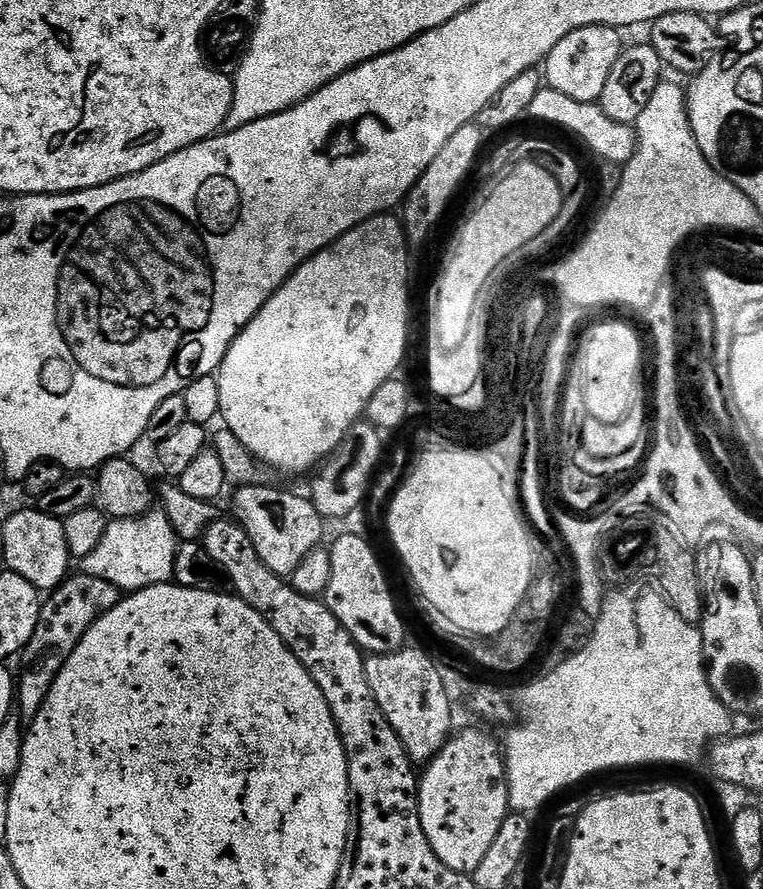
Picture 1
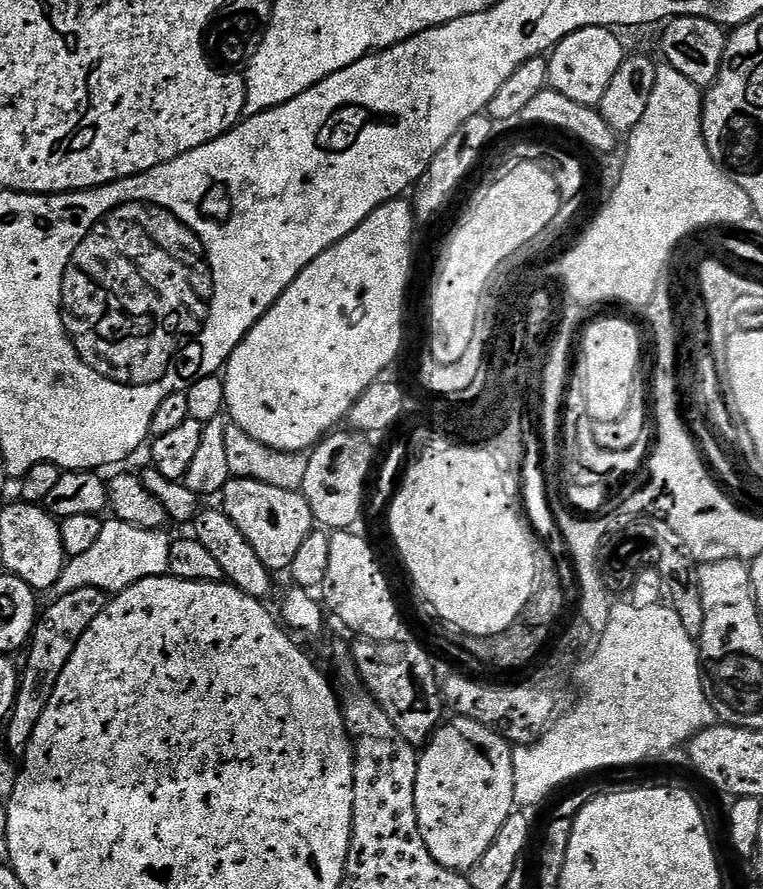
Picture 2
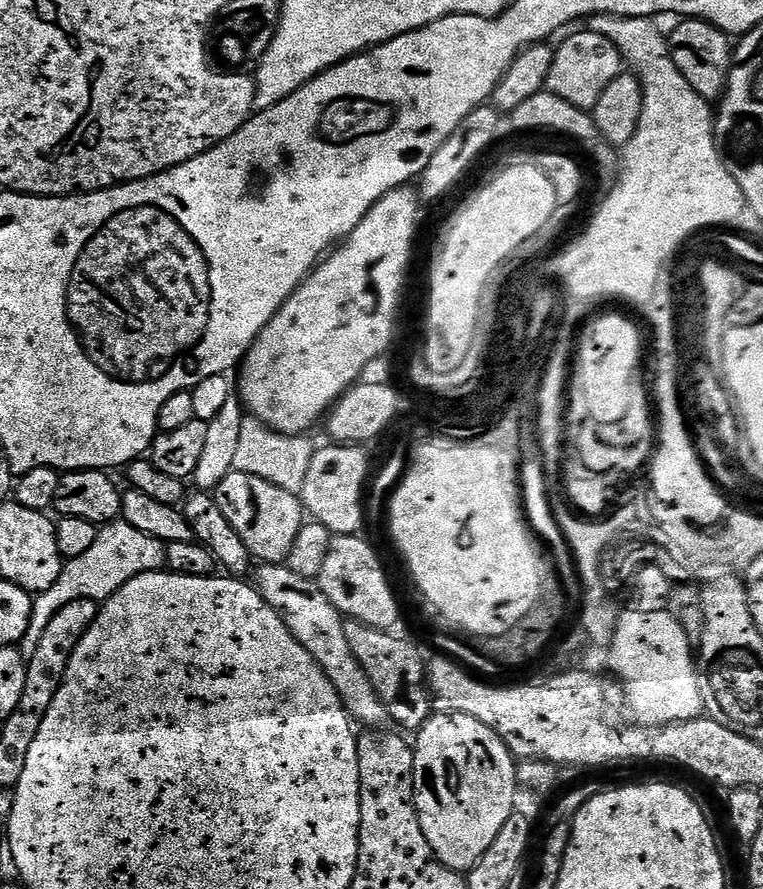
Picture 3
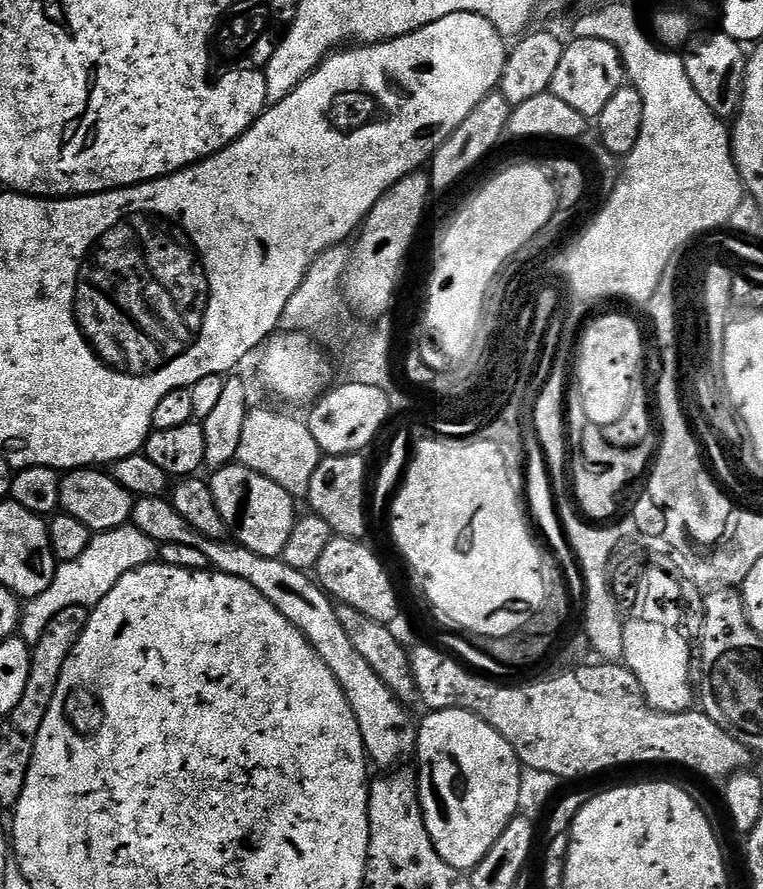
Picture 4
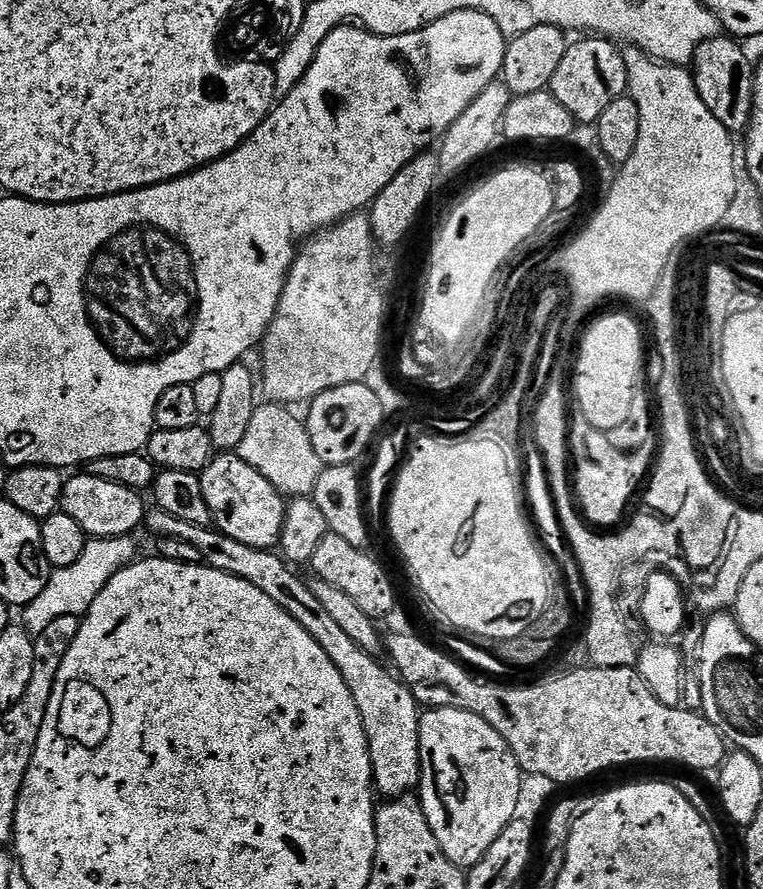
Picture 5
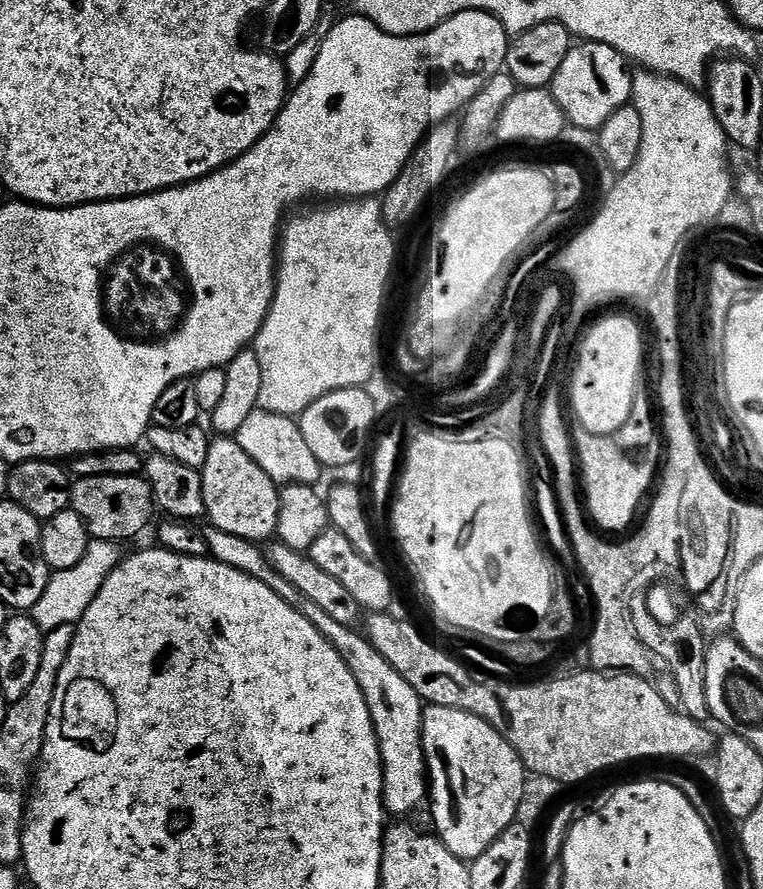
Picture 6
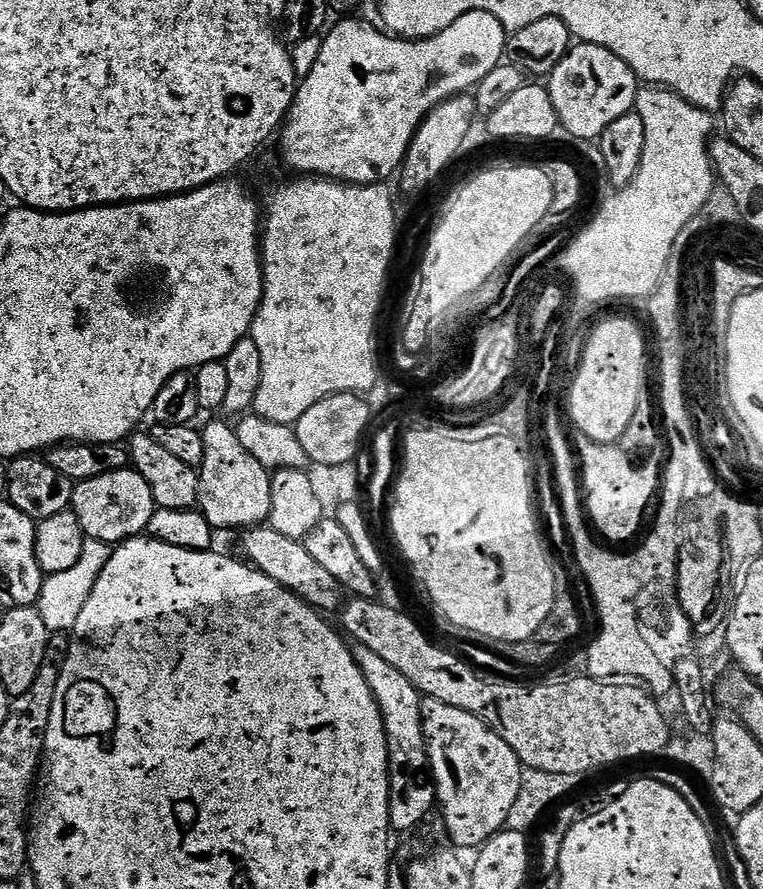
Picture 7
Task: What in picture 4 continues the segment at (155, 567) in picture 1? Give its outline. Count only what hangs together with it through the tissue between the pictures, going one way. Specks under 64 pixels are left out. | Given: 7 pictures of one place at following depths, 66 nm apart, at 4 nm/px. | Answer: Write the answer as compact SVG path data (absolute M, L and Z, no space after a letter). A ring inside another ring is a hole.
M126 523L121 528L109 532L98 532L93 535L92 541L82 550L82 554L73 560L63 561L54 574L54 582L42 590L32 600L23 605L20 613L20 627L18 634L26 643L34 645L46 630L54 614L66 610L66 606L82 606L89 610L95 608L106 594L130 570L138 570L142 566L153 563L158 556L158 545L142 530L138 530L132 523Z

